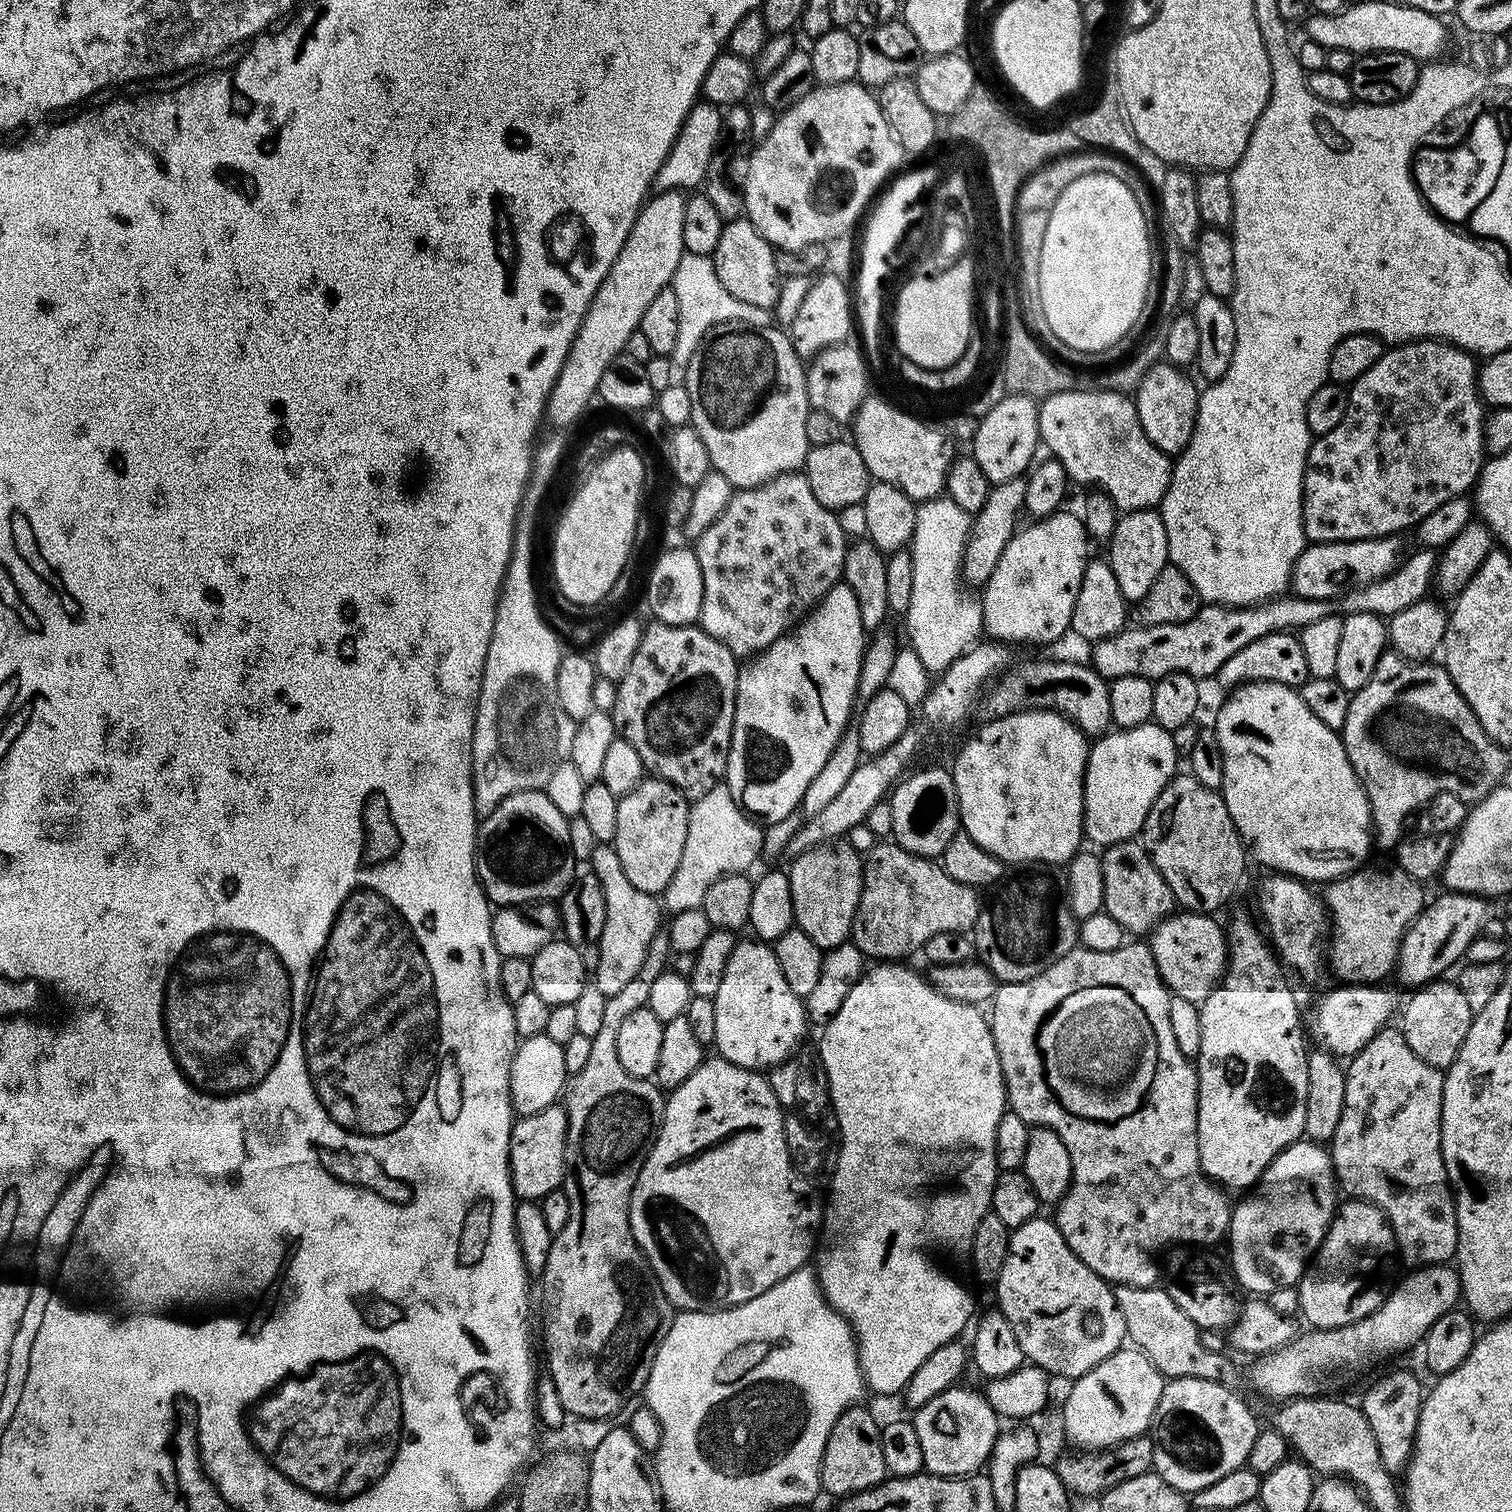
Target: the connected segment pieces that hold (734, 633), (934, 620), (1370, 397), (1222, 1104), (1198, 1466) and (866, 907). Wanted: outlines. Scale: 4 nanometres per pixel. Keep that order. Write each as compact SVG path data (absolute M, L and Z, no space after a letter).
M799 471L787 472L757 488L746 488L733 491L726 510L704 531L694 542L694 551L698 558L698 566L702 570L702 610L700 611L699 627L703 628L710 638L725 644L738 658L751 658L770 647L779 636L785 635L796 627L836 584L841 583L844 575L844 559L848 553L849 541L844 540L844 528L833 509L822 506L818 498L814 498L814 490L810 490L810 482Z
M947 498L916 504L914 534L910 541L913 560L910 606L906 615L908 640L929 673L939 674L977 643L984 626L979 599L964 596L962 565L964 548L972 535L972 516Z
M1418 340L1406 344L1389 347L1358 378L1350 385L1348 405L1342 422L1330 430L1330 434L1315 437L1312 448L1308 451L1308 461L1304 471L1304 535L1311 543L1329 544L1339 540L1374 540L1381 536L1390 536L1403 533L1403 528L1415 529L1420 521L1430 514L1430 510L1438 510L1442 502L1450 502L1450 498L1463 496L1475 485L1476 477L1486 459L1484 447L1484 422L1486 419L1486 405L1480 398L1480 385L1478 383L1478 360L1473 353L1465 352L1456 345L1443 340Z
M1244 912L1233 914L1230 924L1226 926L1226 939L1229 953L1226 961L1226 969L1220 978L1220 983L1207 998L1199 1005L1200 1017L1202 1018L1202 1050L1195 1056L1196 1073L1198 1074L1198 1148L1200 1165L1208 1175L1209 1180L1215 1180L1225 1189L1244 1188L1251 1190L1256 1187L1268 1163L1282 1150L1286 1150L1291 1144L1304 1136L1306 1126L1306 1090L1308 1089L1308 1053L1309 1047L1304 1046L1306 1040L1306 1028L1300 1024L1300 1008L1296 1005L1296 996L1284 977L1286 973L1283 963L1279 960L1267 937L1261 932L1257 921L1253 920Z
M1202 1378L1169 1379L1162 1390L1150 1432L1156 1475L1179 1492L1194 1494L1214 1486L1230 1470L1245 1467L1254 1438L1262 1428L1256 1425L1255 1414L1240 1394L1224 1384Z
M895 842L876 844L869 856L863 857L864 881L860 905L856 911L856 921L852 923L851 943L858 946L865 957L876 962L900 962L911 952L919 953L930 938L943 932L971 933L976 927L976 919L982 907L982 900L977 889L962 886L962 882L954 882L950 874L940 867L935 859L916 856L907 852Z

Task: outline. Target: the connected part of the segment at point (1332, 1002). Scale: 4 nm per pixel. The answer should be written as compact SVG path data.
M1344 984L1336 987L1340 988L1332 989L1317 1002L1312 1021L1307 1021L1306 1028L1311 1039L1313 1036L1323 1051L1331 1052L1337 1058L1351 1058L1360 1053L1366 1042L1393 1023L1401 1007L1402 996L1392 988L1384 988L1388 986Z

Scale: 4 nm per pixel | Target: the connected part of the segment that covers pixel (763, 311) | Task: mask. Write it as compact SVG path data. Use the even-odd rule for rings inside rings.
M685 252L678 262L678 270L674 270L670 286L674 294L678 294L678 342L674 342L671 355L677 365L687 366L704 337L720 324L749 324L751 328L767 328L773 323L774 316L769 309L750 306L750 302L734 298L734 294L730 294L730 290L718 282L711 256Z

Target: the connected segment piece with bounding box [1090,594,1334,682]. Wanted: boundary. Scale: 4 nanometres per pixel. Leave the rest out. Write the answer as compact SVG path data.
M1295 594L1265 600L1247 608L1233 608L1223 604L1201 607L1194 618L1181 624L1162 626L1128 626L1124 631L1091 645L1091 667L1109 681L1123 676L1145 676L1153 682L1171 672L1185 672L1197 678L1215 677L1220 667L1242 646L1250 646L1258 638L1271 632L1292 632L1318 622L1318 618L1333 615L1331 600L1304 600Z

